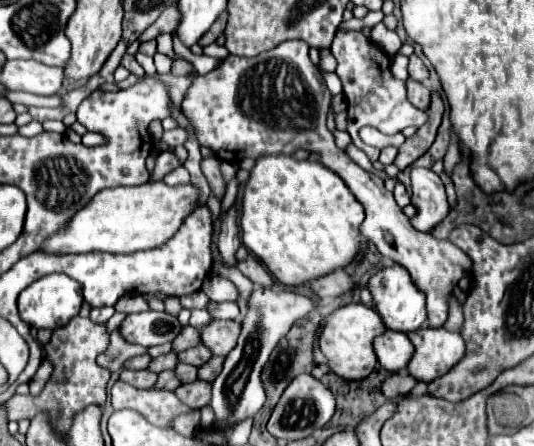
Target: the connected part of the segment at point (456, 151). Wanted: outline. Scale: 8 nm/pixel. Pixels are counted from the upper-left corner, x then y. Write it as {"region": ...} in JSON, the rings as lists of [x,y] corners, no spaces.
{"region":[[[452,140],[444,157],[444,172],[451,178],[454,166],[461,160],[460,144]]]}

